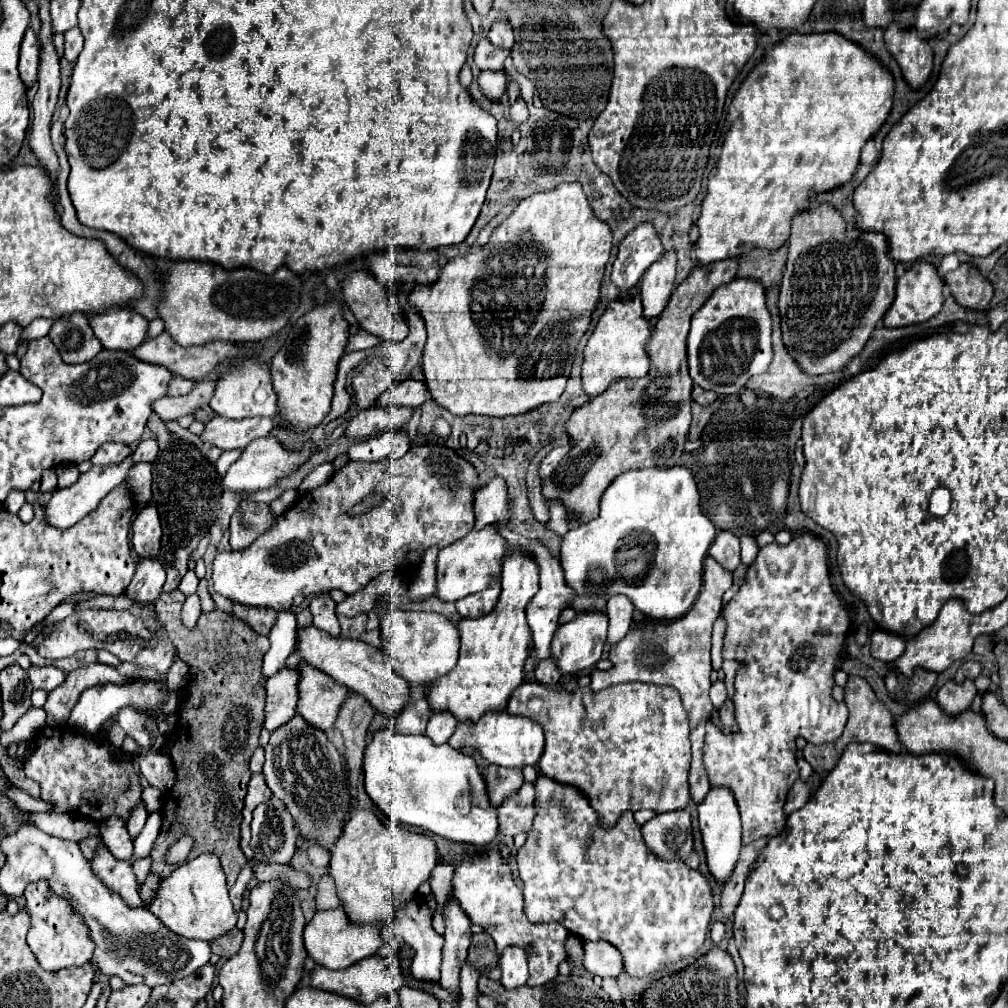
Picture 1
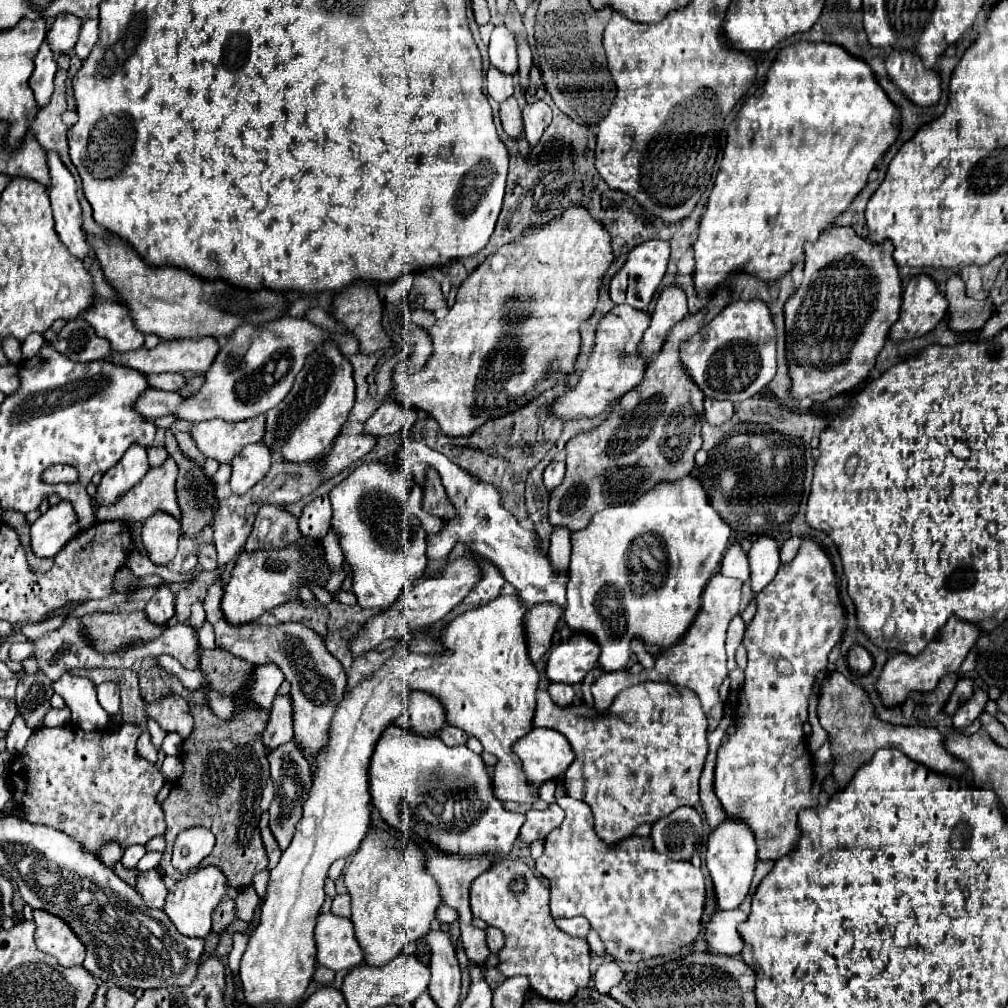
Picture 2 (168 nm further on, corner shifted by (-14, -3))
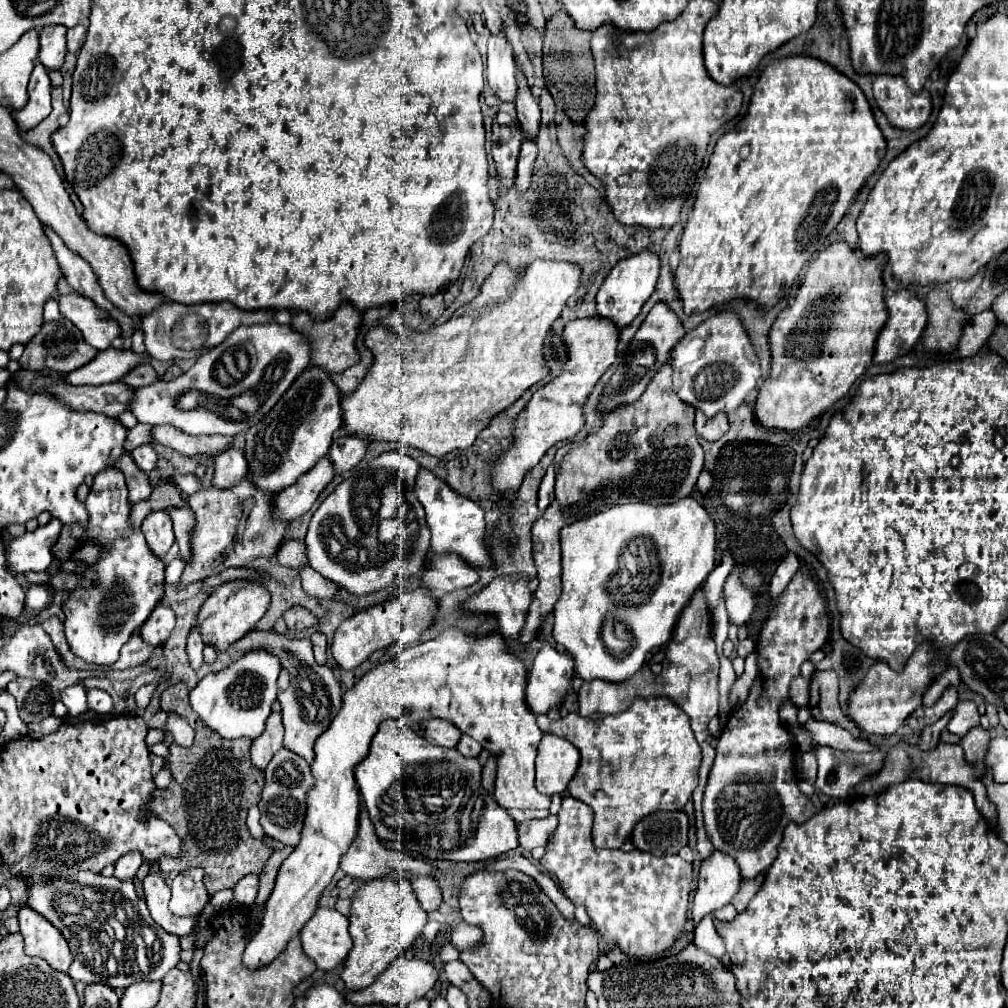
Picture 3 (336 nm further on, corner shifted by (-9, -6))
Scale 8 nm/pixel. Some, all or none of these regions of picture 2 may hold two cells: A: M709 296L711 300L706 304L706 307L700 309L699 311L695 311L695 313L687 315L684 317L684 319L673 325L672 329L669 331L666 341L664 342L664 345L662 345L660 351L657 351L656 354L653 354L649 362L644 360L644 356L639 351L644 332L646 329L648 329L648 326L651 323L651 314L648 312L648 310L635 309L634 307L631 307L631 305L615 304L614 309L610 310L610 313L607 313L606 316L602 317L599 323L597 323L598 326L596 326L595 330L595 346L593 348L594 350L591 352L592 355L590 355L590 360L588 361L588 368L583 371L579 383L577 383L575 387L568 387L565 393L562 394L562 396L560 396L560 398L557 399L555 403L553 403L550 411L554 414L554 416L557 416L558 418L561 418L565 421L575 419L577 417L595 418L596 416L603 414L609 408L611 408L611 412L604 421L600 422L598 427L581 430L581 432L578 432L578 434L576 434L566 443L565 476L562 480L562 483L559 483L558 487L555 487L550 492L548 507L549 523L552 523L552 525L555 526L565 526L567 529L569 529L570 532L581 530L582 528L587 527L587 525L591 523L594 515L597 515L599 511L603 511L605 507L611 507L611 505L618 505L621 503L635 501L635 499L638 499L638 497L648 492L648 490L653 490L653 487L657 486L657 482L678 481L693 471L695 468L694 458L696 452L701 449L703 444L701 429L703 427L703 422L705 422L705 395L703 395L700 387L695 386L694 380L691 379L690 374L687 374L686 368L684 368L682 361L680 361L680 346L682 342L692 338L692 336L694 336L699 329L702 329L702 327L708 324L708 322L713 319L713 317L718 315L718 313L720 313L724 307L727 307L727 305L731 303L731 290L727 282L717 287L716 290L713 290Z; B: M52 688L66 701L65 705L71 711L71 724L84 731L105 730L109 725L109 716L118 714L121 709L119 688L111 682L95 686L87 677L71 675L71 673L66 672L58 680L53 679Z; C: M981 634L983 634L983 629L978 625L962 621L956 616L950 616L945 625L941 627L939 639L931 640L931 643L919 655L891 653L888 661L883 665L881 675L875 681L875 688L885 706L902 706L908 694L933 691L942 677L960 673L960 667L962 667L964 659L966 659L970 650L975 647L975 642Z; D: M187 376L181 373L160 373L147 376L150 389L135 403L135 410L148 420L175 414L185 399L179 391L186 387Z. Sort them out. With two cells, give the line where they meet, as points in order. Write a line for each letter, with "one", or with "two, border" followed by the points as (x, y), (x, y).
A: two, border (647, 362), (645, 375), (641, 383), (628, 390), (611, 408)
B: two, border (96, 686), (95, 691), (99, 705), (109, 715)
C: one
D: two, border (151, 388), (165, 390), (178, 392)

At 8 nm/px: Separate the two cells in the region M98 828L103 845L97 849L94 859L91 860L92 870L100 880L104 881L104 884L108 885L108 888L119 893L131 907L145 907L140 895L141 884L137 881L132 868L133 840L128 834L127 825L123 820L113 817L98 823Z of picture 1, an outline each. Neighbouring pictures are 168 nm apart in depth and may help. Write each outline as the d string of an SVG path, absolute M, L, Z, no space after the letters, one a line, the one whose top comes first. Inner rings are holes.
M115 817L98 823L103 845L119 860L131 860L133 855L133 840L127 831L123 820Z
M101 845L91 860L91 868L108 888L119 893L131 907L145 907L140 895L141 884L134 875L132 862L133 859L118 861L107 846Z

